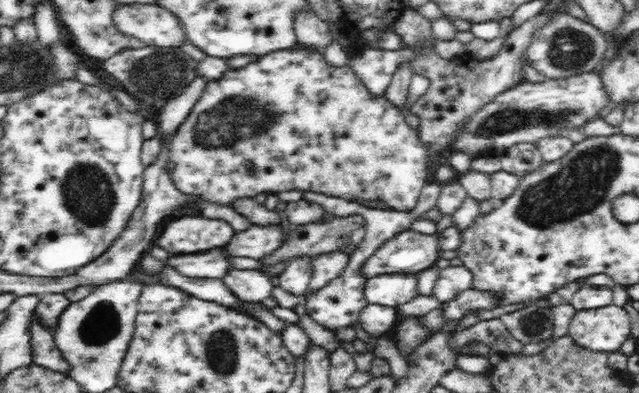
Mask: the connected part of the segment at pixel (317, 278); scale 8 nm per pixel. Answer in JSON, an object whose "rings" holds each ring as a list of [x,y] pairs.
{"rings":[[[342,250],[317,255],[313,260],[313,273],[307,291],[316,291],[337,279],[347,269],[349,255]]]}

